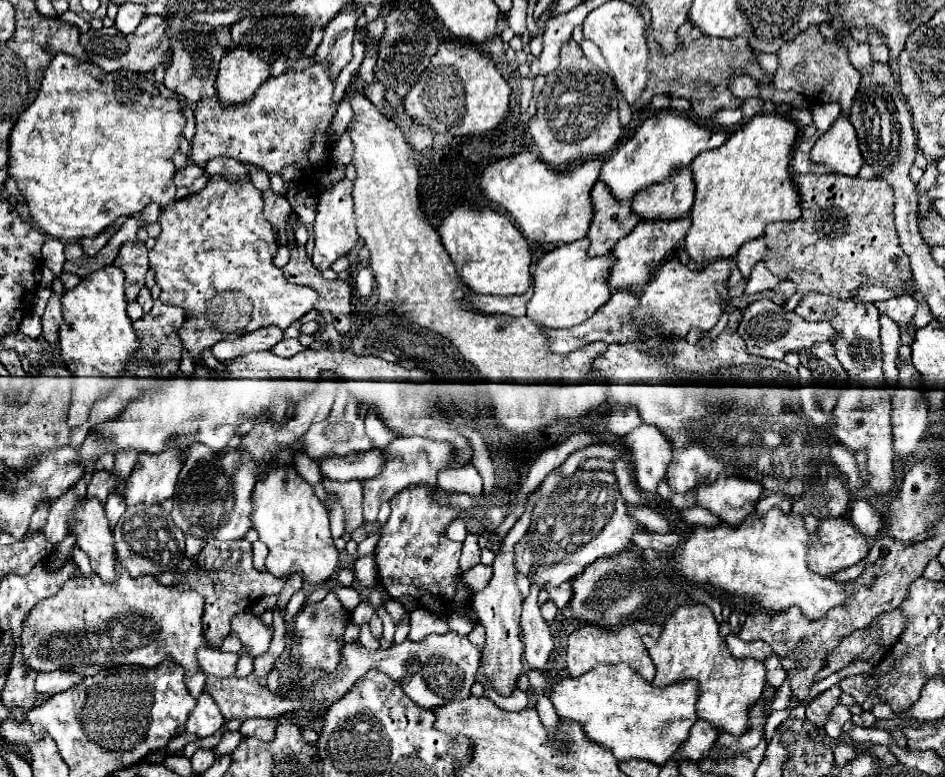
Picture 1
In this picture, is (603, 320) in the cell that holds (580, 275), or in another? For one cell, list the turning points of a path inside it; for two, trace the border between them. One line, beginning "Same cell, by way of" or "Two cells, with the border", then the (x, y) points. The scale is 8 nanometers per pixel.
Two cells, with the border (563, 329), (575, 327), (591, 319), (592, 315), (596, 314), (596, 311), (599, 311), (610, 302), (614, 291)

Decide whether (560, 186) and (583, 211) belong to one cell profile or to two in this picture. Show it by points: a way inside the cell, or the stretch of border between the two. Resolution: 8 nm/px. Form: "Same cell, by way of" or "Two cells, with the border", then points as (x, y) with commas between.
Same cell, by way of (573, 197)

